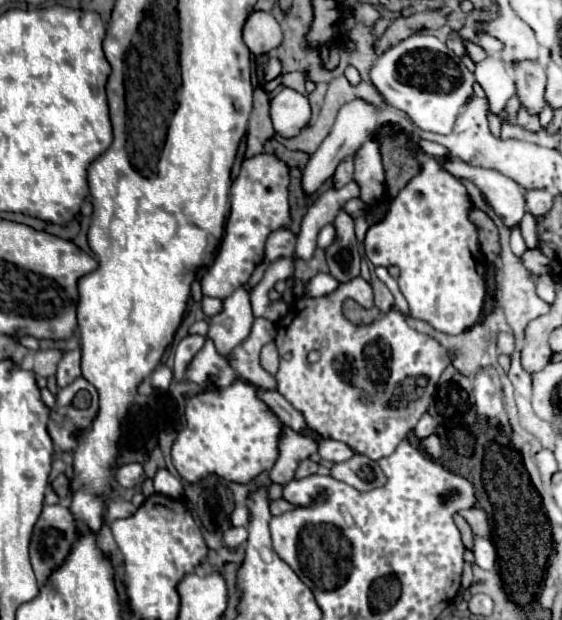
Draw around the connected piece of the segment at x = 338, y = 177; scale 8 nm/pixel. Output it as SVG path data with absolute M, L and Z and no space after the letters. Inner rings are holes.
M349 156L349 158L345 158L345 160L337 166L335 176L333 176L333 186L335 186L335 188L341 188L341 186L345 186L345 184L351 182L351 180L353 180L353 158Z

